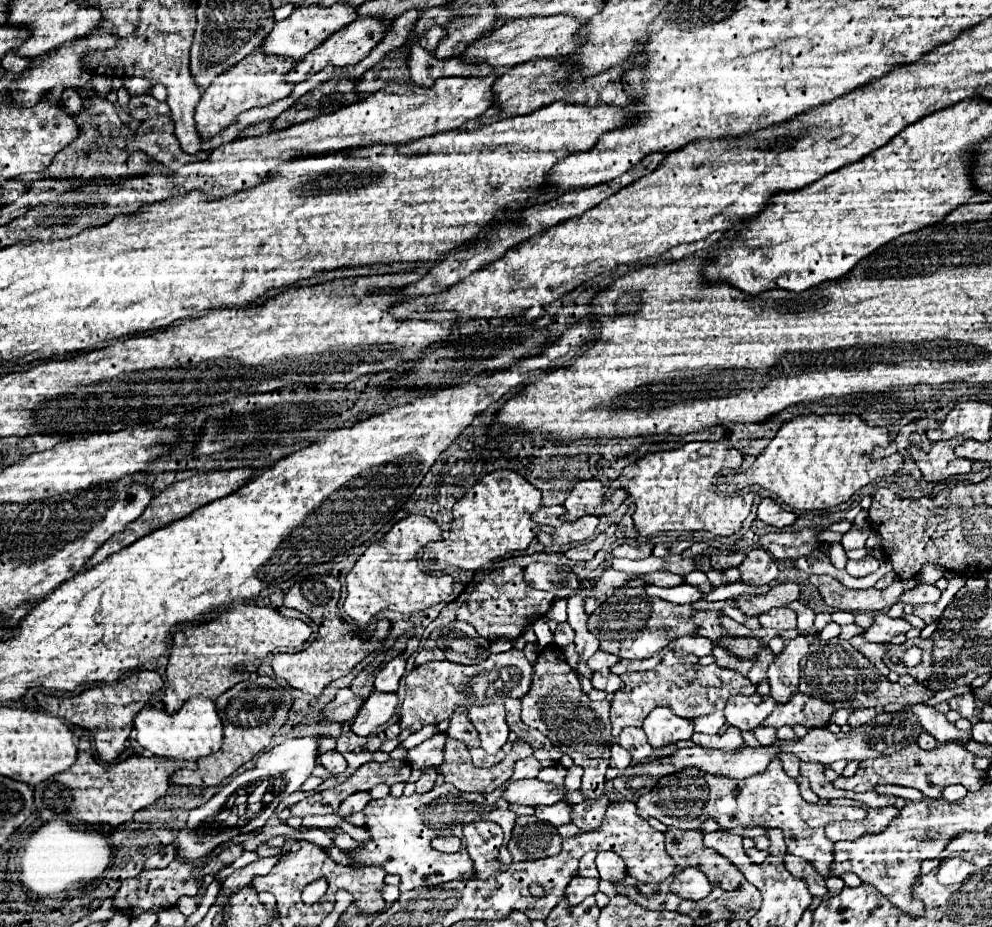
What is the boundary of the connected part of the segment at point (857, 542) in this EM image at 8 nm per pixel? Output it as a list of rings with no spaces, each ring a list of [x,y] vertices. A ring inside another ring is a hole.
[[[850,529],[844,537],[842,537],[842,545],[846,551],[853,549],[860,549],[865,547],[866,537],[868,537],[868,531],[860,531],[860,529]]]

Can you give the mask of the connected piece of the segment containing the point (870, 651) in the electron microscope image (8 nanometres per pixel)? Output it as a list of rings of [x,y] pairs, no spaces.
[[[858,635],[858,637],[852,637],[852,639],[850,639],[850,645],[852,645],[856,651],[860,651],[864,657],[868,657],[882,675],[888,675],[888,667],[886,667],[886,663],[884,663],[884,655],[888,653],[888,645],[886,645],[886,643],[868,643],[868,641],[864,641],[864,639]]]

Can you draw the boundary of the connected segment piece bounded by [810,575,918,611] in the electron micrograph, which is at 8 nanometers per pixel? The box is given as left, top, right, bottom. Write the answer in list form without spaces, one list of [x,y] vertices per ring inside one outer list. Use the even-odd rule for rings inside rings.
[[[810,575],[810,583],[818,587],[824,601],[842,611],[888,611],[906,591],[918,585],[916,579],[898,579],[888,589],[848,589],[830,575]]]

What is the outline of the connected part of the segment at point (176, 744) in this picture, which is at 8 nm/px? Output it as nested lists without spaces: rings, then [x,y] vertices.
[[[192,697],[182,705],[178,713],[172,715],[156,707],[144,707],[134,717],[134,729],[136,729],[136,741],[158,757],[196,761],[200,757],[216,753],[222,747],[222,721],[216,713],[214,701],[210,699]]]

